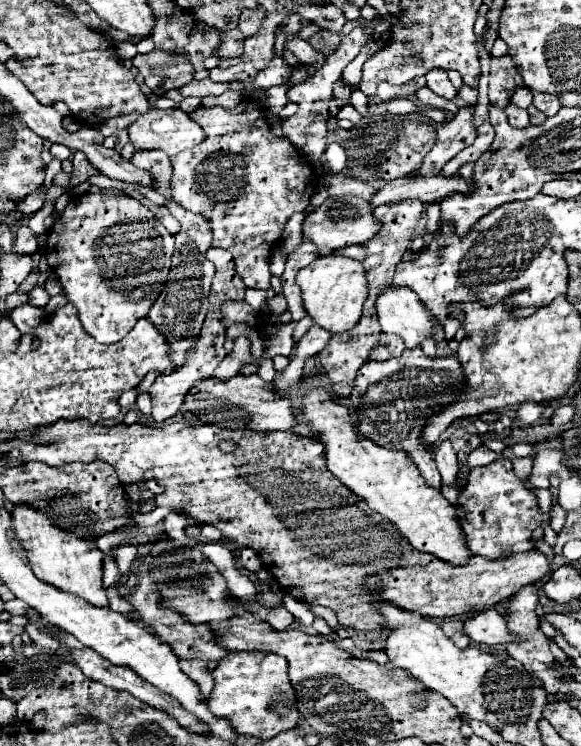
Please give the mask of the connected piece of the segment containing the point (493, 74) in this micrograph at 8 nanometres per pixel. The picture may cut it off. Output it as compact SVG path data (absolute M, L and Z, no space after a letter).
M508 54L502 58L492 58L490 76L488 76L490 78L490 86L488 86L490 103L496 104L500 108L507 106L516 88L514 76L516 76L516 66Z

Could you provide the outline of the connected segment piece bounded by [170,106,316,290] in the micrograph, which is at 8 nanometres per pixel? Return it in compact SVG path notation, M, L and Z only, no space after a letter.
M204 108L190 114L196 120L208 138L192 150L180 152L170 158L174 170L174 202L190 212L198 212L210 220L214 242L212 246L230 250L236 260L236 272L248 288L270 288L270 270L268 258L270 252L280 244L286 222L292 214L304 212L310 204L310 196L316 188L308 188L312 180L312 164L296 150L296 146L286 138L276 138L272 128L266 124L266 118L260 110L250 110L244 114L228 114L228 110Z

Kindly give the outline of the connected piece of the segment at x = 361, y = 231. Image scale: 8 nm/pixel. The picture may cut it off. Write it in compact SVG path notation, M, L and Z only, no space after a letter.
M336 196L336 198L326 198L324 204L310 216L306 216L302 230L304 236L308 240L312 240L318 248L328 248L328 250L338 250L338 248L346 248L352 244L366 244L368 240L372 240L378 230L382 228L382 222L374 218L372 214L374 208L370 208L370 204L358 196Z

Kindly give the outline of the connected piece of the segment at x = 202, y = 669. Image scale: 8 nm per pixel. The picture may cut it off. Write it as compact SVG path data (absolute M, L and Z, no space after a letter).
M180 660L180 668L190 680L194 680L200 686L202 700L206 702L212 688L214 688L214 678L212 678L212 672L208 668L208 662L204 662L204 660L186 660L186 662Z

